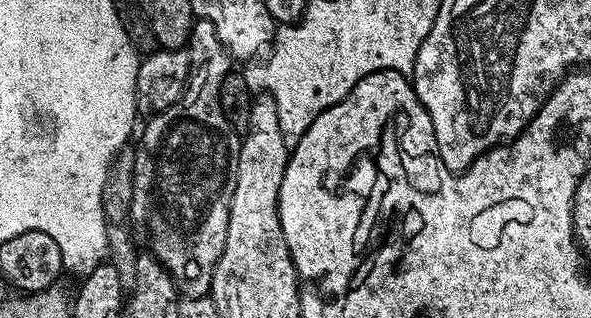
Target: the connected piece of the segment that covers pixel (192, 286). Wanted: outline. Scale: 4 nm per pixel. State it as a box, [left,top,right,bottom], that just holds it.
[130,18,242,298]

